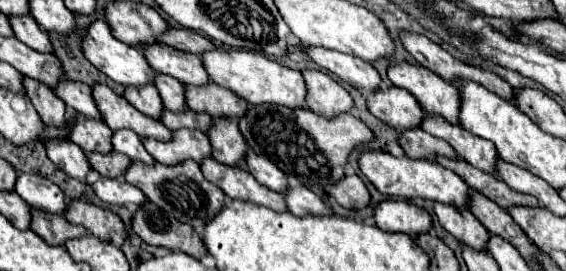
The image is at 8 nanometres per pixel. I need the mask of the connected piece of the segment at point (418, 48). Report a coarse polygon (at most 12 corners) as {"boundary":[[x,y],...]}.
{"boundary":[[417,33],[405,49],[425,69],[451,83],[469,79],[505,101],[513,87],[491,71],[467,65]]}

